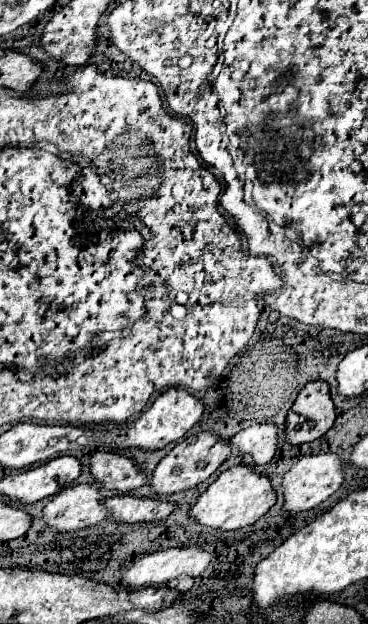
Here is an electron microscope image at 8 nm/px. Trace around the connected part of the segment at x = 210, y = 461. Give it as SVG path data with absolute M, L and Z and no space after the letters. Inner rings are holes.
M200 432L200 434L188 436L184 442L176 444L166 458L160 460L160 464L156 466L156 470L152 474L152 488L160 496L168 496L168 494L174 494L174 492L194 488L194 486L202 484L208 476L212 476L218 470L218 466L230 456L230 452L232 450L226 444L226 440L222 440L214 432Z

